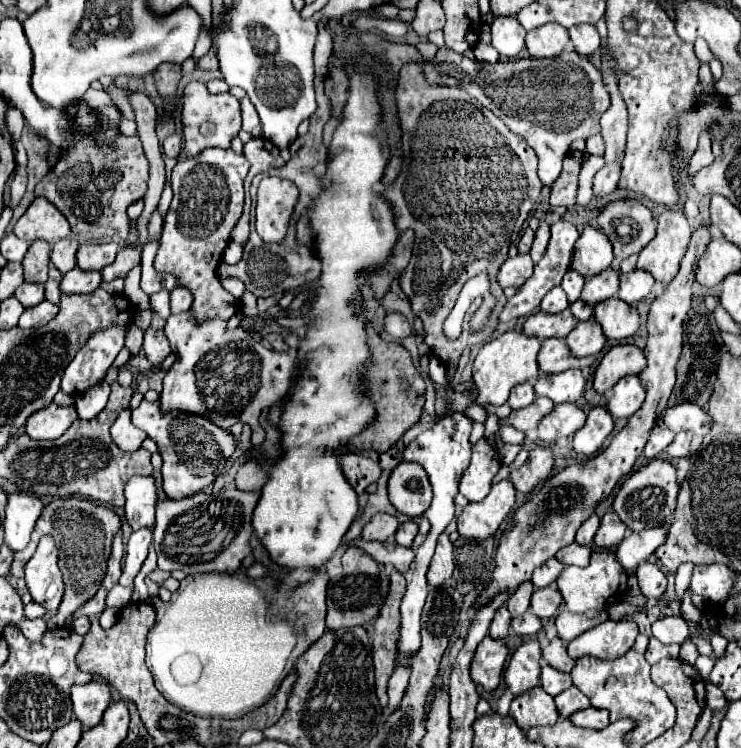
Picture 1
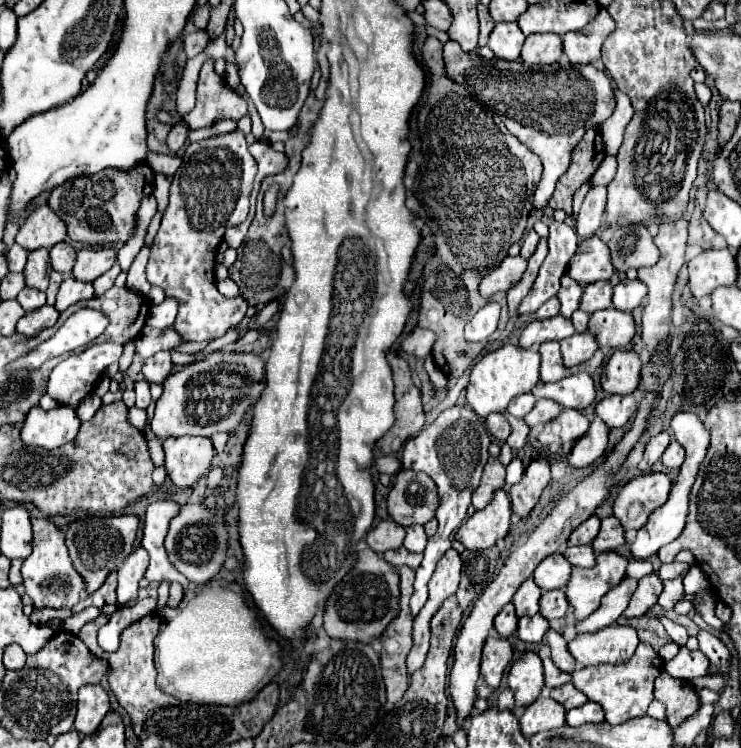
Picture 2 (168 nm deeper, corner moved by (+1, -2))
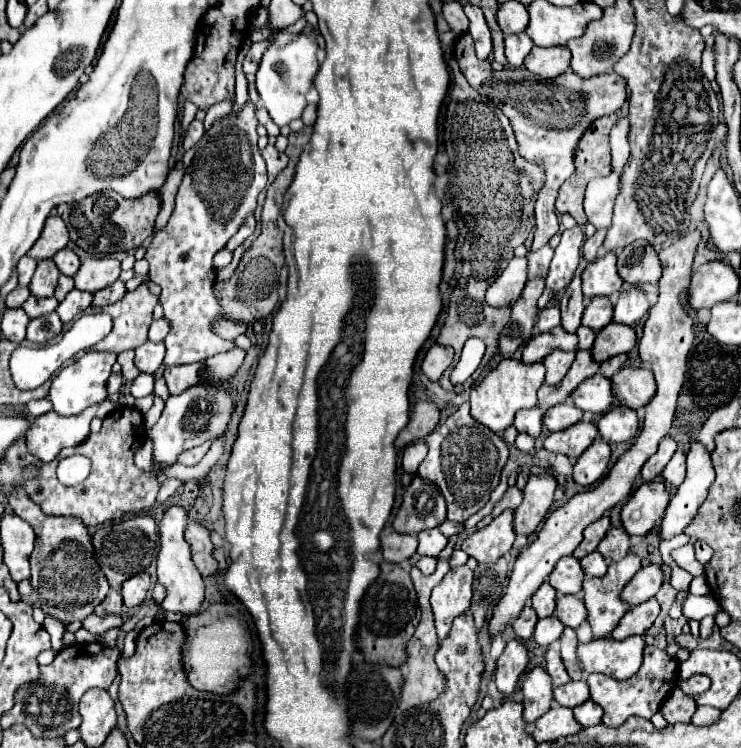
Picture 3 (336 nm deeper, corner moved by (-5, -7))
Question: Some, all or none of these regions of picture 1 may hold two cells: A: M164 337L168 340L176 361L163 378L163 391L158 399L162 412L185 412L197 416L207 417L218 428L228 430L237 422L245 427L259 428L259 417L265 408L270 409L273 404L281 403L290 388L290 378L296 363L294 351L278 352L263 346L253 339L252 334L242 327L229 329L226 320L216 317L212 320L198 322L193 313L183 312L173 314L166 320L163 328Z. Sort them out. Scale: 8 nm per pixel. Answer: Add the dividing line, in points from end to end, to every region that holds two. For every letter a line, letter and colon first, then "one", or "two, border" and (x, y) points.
A: one

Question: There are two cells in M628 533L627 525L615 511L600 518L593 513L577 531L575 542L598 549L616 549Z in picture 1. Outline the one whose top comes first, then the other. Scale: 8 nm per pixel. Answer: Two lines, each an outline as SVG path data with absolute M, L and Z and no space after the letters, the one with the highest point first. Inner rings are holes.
M615 511L600 518L599 529L594 536L593 548L616 549L628 533L627 525L619 519Z
M593 513L593 515L589 516L589 518L583 522L583 525L580 526L575 537L575 542L584 546L593 547L594 536L595 533L597 533L597 529L599 529L599 525L600 517Z

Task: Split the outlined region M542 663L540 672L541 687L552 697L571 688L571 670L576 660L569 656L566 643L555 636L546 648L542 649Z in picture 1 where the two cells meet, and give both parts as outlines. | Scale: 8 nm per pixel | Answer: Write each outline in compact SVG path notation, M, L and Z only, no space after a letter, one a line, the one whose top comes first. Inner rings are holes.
M558 635L542 649L542 659L555 670L567 673L571 673L576 663L576 660L567 652L566 643Z
M544 660L540 663L540 666L541 687L552 697L557 696L557 694L571 688L571 685L573 685L570 673L555 670Z

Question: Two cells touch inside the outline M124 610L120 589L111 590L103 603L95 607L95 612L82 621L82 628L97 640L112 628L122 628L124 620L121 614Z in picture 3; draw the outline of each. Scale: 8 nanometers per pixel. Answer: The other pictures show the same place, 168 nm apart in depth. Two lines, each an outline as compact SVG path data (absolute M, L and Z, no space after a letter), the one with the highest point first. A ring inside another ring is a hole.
M120 589L109 591L103 603L95 607L95 613L100 617L105 615L121 615L124 610L125 608Z
M93 612L82 621L82 628L85 628L97 640L97 638L101 638L112 628L122 628L124 623L122 619L122 615L105 615L100 617Z

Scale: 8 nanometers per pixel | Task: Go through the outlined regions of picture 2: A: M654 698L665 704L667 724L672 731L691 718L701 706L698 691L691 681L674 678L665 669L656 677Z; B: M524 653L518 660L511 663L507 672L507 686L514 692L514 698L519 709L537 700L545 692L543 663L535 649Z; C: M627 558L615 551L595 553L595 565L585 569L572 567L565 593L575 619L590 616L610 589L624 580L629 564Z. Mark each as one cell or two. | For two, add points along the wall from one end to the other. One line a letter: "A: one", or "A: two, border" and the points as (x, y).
A: one
B: one
C: one

